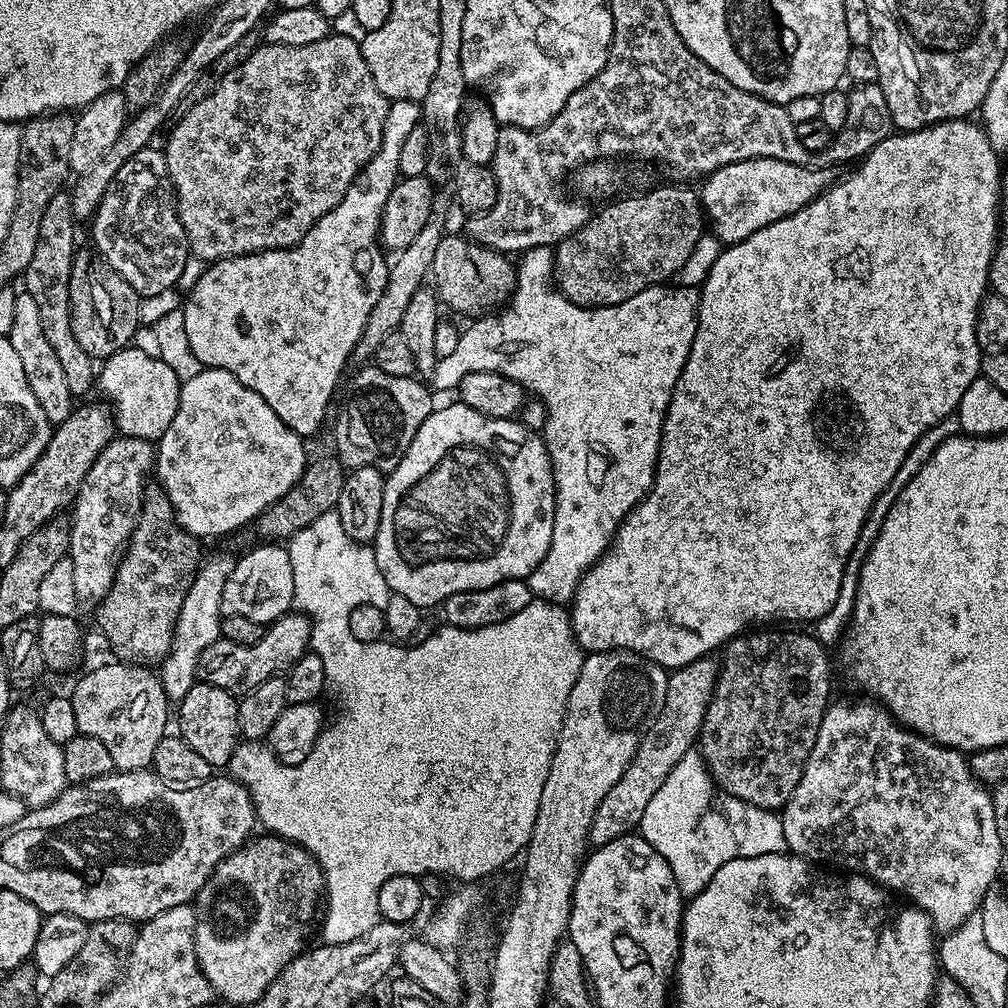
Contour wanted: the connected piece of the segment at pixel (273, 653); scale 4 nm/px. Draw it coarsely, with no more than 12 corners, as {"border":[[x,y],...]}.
{"border":[[292,610],[253,644],[215,640],[199,679],[233,694],[287,673],[312,621]]}

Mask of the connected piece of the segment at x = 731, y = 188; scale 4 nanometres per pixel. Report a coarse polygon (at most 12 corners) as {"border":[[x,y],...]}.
{"border":[[774,158],[722,166],[699,189],[721,245],[802,210],[832,168]]}

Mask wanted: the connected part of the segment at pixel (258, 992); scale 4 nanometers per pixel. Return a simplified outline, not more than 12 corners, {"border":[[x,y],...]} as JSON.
{"border":[[249,839],[198,893],[196,957],[244,1006],[301,951],[324,871]]}

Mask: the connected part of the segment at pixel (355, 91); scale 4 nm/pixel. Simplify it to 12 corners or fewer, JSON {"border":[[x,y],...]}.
{"border":[[357,37],[261,43],[163,145],[189,253],[293,248],[382,142]]}

